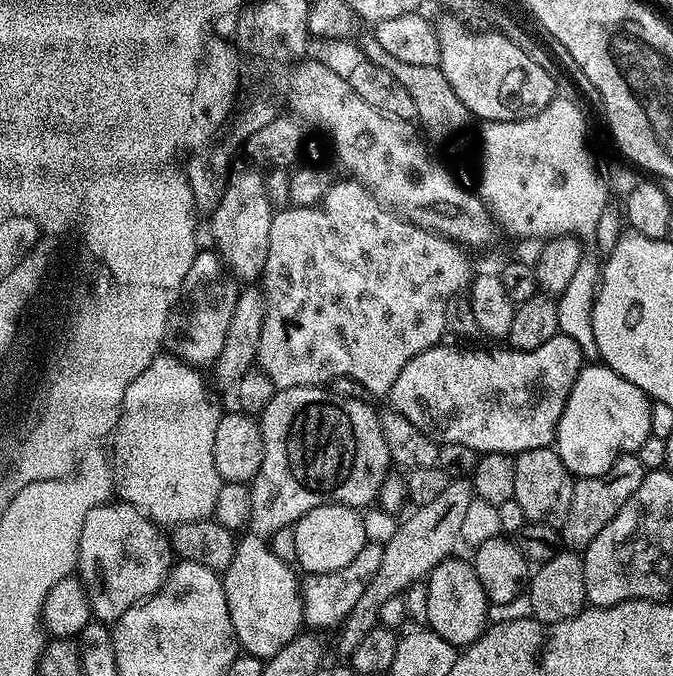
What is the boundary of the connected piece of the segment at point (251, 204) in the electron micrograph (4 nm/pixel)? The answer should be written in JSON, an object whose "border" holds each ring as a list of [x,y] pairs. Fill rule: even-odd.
{"border":[[[229,175],[222,200],[210,213],[215,251],[222,257],[228,270],[240,282],[256,282],[264,275],[264,263],[270,246],[270,224],[274,215],[270,188],[260,176]]]}

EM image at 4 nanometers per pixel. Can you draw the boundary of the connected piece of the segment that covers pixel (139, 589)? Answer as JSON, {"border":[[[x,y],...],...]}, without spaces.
{"border":[[[99,504],[86,514],[86,522],[82,522],[82,538],[78,542],[76,567],[97,621],[114,622],[122,618],[126,610],[153,596],[172,571],[173,563],[169,533],[142,515],[133,504]]]}

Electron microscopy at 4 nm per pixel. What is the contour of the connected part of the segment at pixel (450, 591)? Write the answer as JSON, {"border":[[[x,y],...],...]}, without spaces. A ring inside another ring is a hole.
{"border":[[[449,558],[429,572],[426,577],[428,585],[428,623],[427,627],[437,632],[446,642],[457,646],[473,644],[486,631],[489,602],[478,582],[478,574],[471,563]]]}

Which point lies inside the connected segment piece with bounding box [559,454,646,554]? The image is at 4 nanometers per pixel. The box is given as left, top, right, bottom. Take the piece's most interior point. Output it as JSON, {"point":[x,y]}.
{"point":[595,499]}

